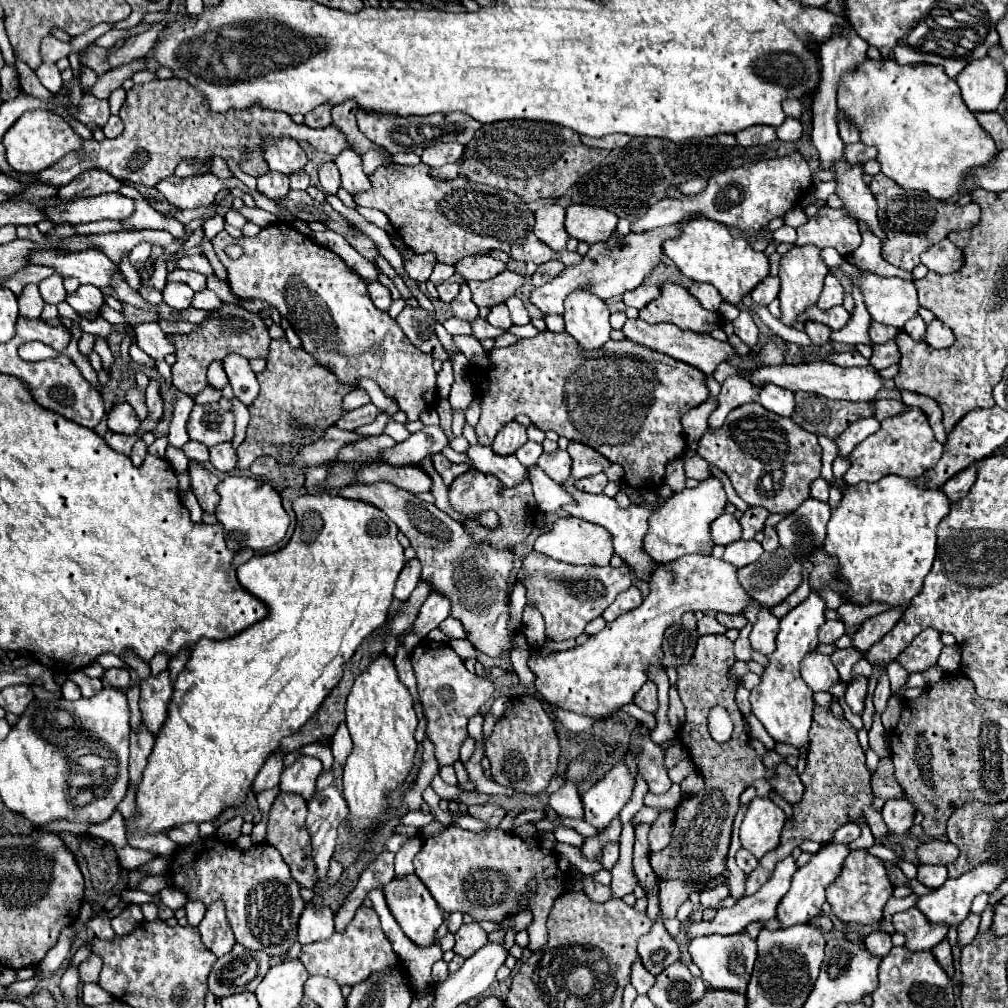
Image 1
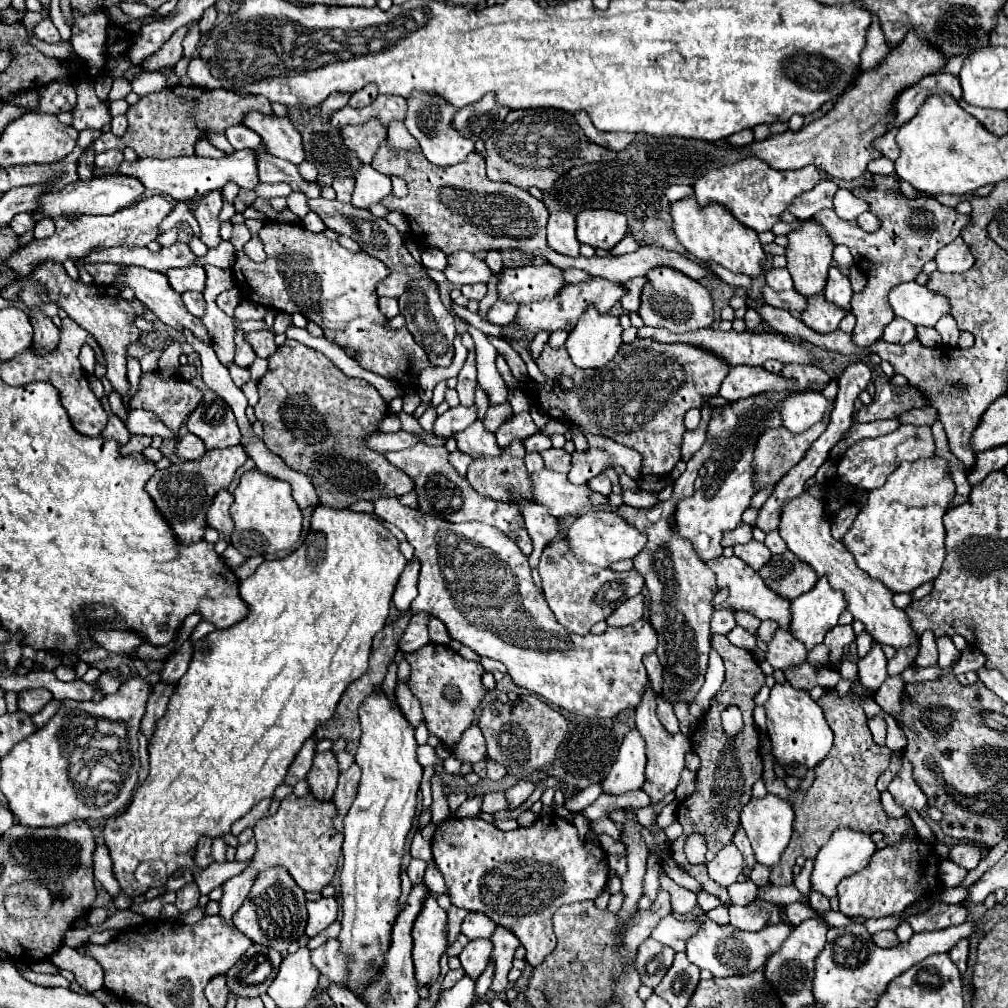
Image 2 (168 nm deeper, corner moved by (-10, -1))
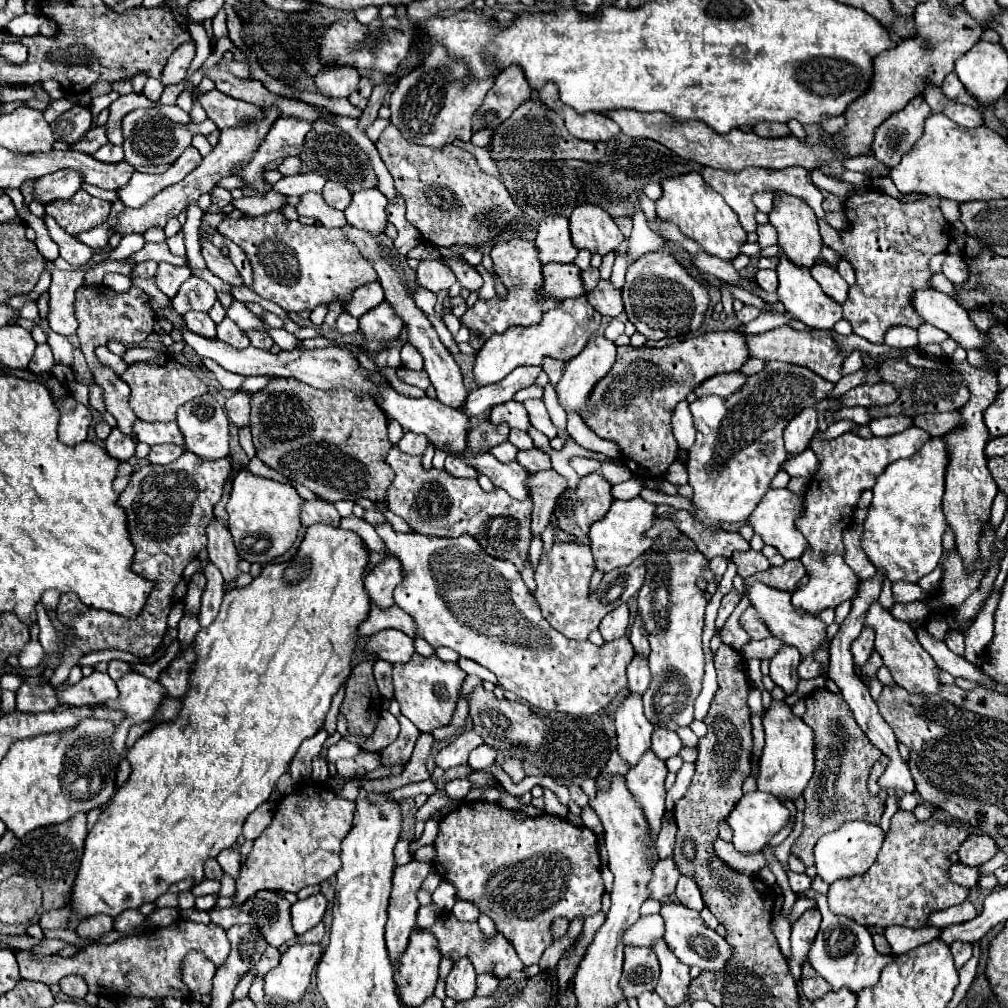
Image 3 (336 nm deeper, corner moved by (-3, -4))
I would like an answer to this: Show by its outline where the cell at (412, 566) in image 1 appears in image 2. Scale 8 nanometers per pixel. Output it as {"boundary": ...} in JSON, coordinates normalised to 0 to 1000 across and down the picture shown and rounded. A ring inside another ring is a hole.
{"boundary":[[[408,555],[404,559],[402,566],[398,568],[396,578],[394,578],[394,584],[390,588],[390,598],[400,608],[406,606],[408,596],[414,592],[414,572],[416,572],[416,564],[418,564],[418,559],[414,555]]]}

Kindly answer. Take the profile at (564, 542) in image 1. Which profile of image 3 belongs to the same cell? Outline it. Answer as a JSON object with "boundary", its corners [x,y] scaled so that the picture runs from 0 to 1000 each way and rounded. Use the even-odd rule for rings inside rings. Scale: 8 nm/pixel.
{"boundary":[[[635,492],[627,496],[609,496],[605,508],[585,524],[585,540],[587,550],[591,556],[591,563],[595,567],[605,567],[615,562],[623,562],[627,556],[631,556],[635,550],[639,550],[645,544],[645,534],[641,534],[643,524],[647,524],[647,518],[651,516],[651,500],[645,500],[637,496]]]}

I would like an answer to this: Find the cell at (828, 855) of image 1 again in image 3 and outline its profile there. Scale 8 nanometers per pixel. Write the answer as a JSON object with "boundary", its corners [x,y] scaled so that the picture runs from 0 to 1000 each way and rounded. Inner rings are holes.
{"boundary":[[[839,815],[839,817],[835,817],[831,823],[817,827],[808,841],[812,869],[817,875],[825,877],[831,871],[843,871],[843,869],[857,867],[867,857],[875,835],[877,835],[877,825],[871,817],[861,817],[861,815]]]}

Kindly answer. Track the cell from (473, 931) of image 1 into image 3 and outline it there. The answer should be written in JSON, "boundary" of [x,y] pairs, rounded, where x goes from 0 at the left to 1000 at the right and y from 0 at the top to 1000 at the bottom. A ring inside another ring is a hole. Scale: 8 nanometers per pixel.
{"boundary":[[[458,950],[450,956],[448,964],[442,970],[442,986],[452,994],[460,994],[470,990],[470,982],[472,982],[470,958],[466,956],[464,950]]]}

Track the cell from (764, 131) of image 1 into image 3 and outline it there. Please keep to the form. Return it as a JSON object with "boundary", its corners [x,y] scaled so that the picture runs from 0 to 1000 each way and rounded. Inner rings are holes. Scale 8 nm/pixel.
{"boundary":[[[756,121],[748,125],[748,133],[756,137],[770,137],[770,135],[784,135],[784,129],[780,123],[774,121]]]}

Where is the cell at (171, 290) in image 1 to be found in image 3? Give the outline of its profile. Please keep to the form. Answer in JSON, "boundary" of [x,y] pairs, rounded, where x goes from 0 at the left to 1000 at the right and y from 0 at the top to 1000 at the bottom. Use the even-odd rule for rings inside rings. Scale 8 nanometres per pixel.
{"boundary":[[[187,310],[183,312],[183,319],[188,325],[188,329],[204,335],[214,335],[214,321],[204,310]]]}

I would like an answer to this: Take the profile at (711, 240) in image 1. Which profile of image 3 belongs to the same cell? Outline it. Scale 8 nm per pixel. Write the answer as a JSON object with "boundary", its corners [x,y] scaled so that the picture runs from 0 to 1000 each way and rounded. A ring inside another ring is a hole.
{"boundary":[[[692,171],[655,179],[655,185],[657,194],[651,198],[651,212],[657,218],[673,222],[677,232],[690,238],[706,254],[712,254],[716,258],[728,258],[734,252],[734,244],[740,240],[740,230],[734,224],[730,210],[718,200],[716,194],[712,194],[712,190],[704,188],[704,185]]]}

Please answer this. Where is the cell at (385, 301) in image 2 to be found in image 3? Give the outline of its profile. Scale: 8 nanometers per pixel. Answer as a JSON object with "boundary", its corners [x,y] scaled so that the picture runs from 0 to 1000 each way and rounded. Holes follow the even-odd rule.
{"boundary":[[[383,298],[375,302],[375,306],[369,306],[367,310],[359,312],[355,319],[357,319],[357,329],[361,331],[359,345],[367,351],[383,347],[383,341],[389,339],[399,327],[397,313]]]}

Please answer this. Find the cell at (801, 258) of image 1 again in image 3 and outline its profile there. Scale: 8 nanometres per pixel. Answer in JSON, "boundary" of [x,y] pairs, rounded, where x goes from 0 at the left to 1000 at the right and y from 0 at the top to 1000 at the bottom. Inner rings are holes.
{"boundary":[[[768,190],[768,206],[764,210],[764,222],[772,228],[772,244],[788,262],[804,266],[810,260],[810,254],[813,254],[815,248],[815,236],[812,230],[810,212],[798,198],[780,194],[776,190]]]}

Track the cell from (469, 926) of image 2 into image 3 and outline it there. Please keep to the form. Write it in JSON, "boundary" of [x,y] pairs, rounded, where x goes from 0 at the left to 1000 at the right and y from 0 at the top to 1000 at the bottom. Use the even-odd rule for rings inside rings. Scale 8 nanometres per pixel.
{"boundary":[[[454,893],[452,897],[450,897],[450,901],[448,901],[448,905],[450,905],[450,909],[456,913],[456,915],[470,915],[470,913],[474,913],[474,901],[470,901],[470,897],[466,897],[466,895],[462,895],[462,893]]]}

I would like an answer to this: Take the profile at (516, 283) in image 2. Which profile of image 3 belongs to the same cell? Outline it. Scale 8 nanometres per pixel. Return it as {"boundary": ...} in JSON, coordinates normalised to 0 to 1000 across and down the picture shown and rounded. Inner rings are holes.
{"boundary":[[[542,262],[540,270],[540,292],[552,296],[571,296],[581,292],[577,282],[577,268],[571,262]]]}

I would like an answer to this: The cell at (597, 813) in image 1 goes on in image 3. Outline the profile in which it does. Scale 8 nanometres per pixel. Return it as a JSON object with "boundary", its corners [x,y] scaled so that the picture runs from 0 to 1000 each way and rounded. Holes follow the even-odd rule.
{"boundary":[[[623,687],[621,694],[611,704],[611,728],[613,746],[629,760],[635,750],[645,742],[645,730],[649,720],[639,710],[637,688]]]}

